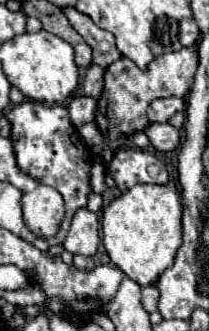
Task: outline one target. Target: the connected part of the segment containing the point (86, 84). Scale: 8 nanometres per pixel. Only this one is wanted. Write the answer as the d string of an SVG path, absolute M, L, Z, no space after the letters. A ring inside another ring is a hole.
M89 64L85 78L83 78L83 92L89 98L99 98L103 90L103 68L99 68L97 64Z

